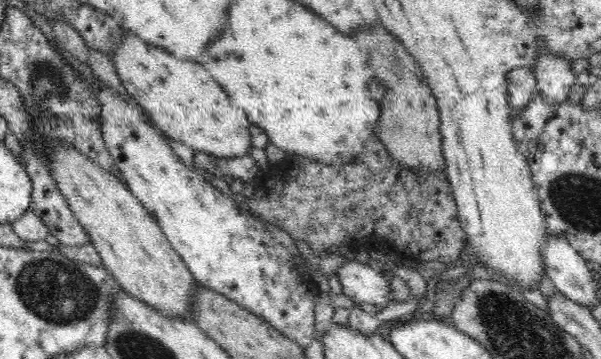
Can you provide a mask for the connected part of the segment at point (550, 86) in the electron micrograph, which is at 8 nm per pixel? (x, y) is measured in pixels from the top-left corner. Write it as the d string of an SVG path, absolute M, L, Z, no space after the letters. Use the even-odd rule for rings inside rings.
M548 50L535 64L537 87L551 105L569 104L570 85L574 84L575 77L571 72L571 64L572 61L550 54Z

